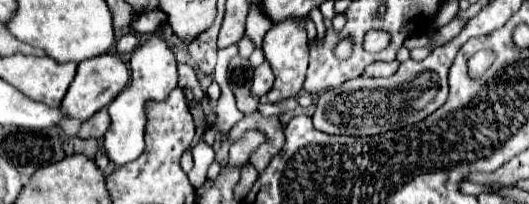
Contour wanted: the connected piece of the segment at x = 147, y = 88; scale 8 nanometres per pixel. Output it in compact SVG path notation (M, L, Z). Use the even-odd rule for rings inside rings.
M159 32L153 34L149 40L145 40L137 50L133 50L129 66L131 66L131 84L107 106L107 112L111 116L111 126L103 136L105 154L119 168L139 158L145 150L145 142L143 142L145 102L147 100L161 102L177 86L177 60Z

